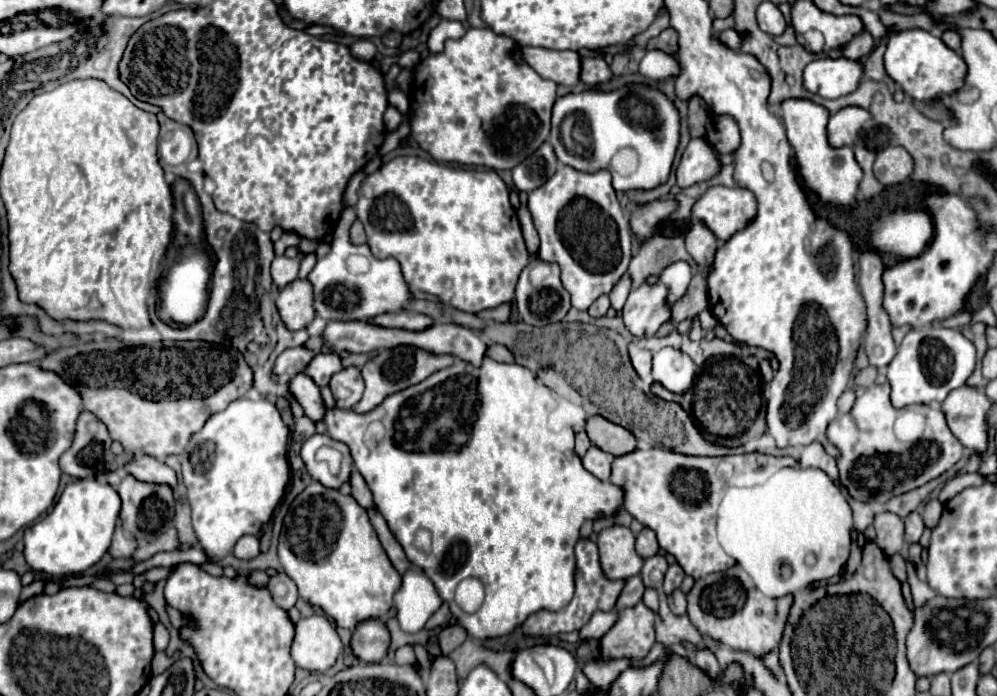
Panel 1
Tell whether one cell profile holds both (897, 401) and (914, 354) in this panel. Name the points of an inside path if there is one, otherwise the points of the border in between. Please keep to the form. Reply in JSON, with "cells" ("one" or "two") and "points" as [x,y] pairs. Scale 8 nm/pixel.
{"cells":"one","points":[[897,398]]}

